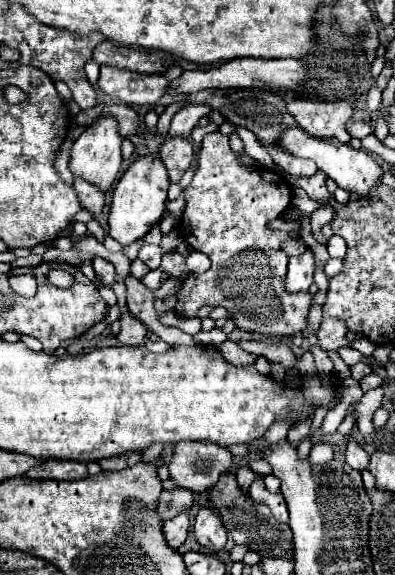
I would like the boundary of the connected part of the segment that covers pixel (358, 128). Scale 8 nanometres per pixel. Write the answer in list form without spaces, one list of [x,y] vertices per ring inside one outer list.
[[[353,122],[353,124],[349,124],[349,134],[353,138],[365,138],[365,136],[373,134],[373,128],[367,122]]]

